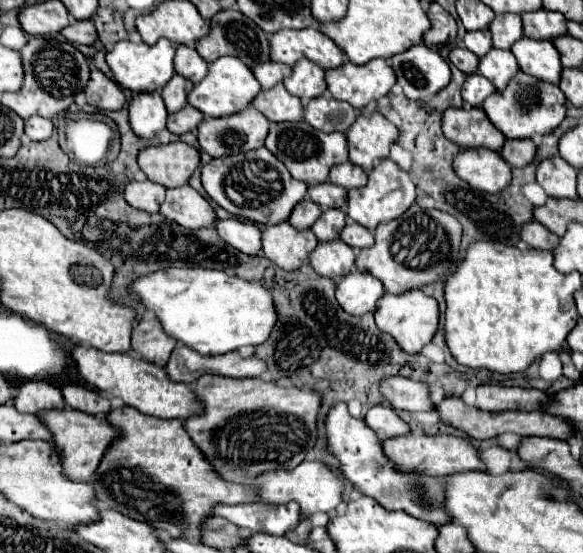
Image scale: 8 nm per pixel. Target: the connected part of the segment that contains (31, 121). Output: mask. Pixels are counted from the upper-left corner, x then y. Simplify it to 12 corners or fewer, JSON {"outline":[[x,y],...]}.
{"outline":[[33,115],[25,121],[31,141],[45,141],[53,133],[51,119]]}

